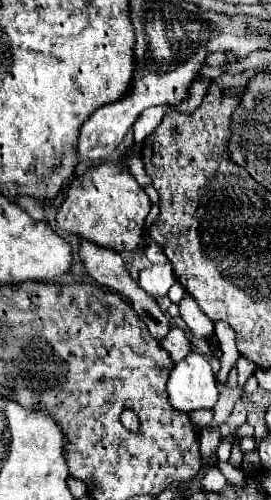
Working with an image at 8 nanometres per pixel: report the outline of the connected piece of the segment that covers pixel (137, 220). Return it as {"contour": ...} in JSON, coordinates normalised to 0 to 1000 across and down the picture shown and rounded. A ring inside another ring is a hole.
{"contour":[[[380,322],[314,342],[306,354],[269,362],[210,426],[210,454],[225,462],[306,474],[365,494],[417,494],[424,502],[506,498],[535,458],[535,438],[557,422],[557,402],[528,374],[469,342],[469,322]]]}

